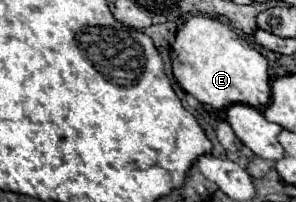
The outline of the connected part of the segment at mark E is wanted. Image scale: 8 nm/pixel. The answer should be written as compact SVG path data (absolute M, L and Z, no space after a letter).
M192 16L186 20L172 44L170 60L172 74L178 84L198 102L216 110L238 102L254 108L264 108L270 102L268 60L220 20L208 16Z

